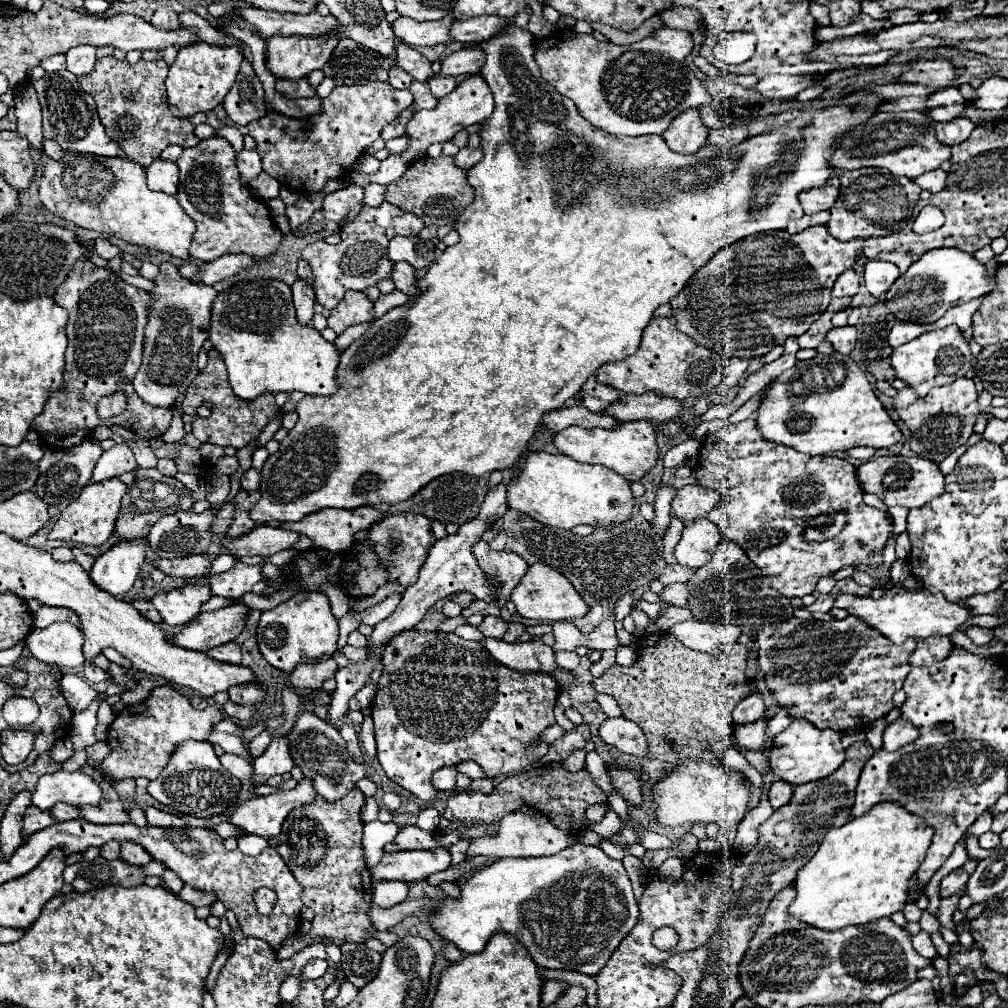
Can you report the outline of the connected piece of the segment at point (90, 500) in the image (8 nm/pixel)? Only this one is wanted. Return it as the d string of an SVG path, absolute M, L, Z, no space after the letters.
M117 477L83 487L81 495L61 513L61 517L49 531L49 539L69 539L85 545L105 543L115 531L115 519L121 513L121 499L125 493L127 493L127 485Z

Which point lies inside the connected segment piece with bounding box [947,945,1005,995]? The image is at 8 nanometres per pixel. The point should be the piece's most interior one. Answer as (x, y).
(959, 958)

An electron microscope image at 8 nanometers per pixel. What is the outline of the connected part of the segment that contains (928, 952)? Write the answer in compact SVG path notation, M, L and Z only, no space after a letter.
M919 931L917 935L913 935L913 947L919 955L923 955L927 959L933 959L937 955L935 945L931 943L931 935L927 931Z

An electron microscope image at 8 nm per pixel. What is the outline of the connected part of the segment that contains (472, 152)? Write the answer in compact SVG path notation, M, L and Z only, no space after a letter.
M463 147L457 155L455 155L455 163L459 165L459 167L463 167L463 169L471 169L477 161L481 161L483 159L483 149L481 147L477 147L477 149L473 149L473 147Z

